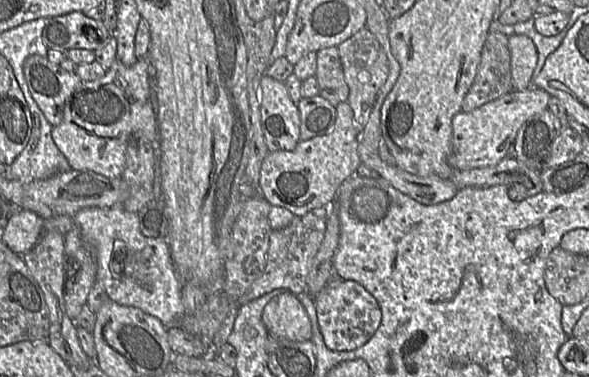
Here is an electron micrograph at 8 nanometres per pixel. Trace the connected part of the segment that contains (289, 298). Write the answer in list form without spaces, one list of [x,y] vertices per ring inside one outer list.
[[[283,291],[264,307],[262,321],[268,332],[276,337],[293,341],[312,338],[312,325],[308,313],[298,296]]]

